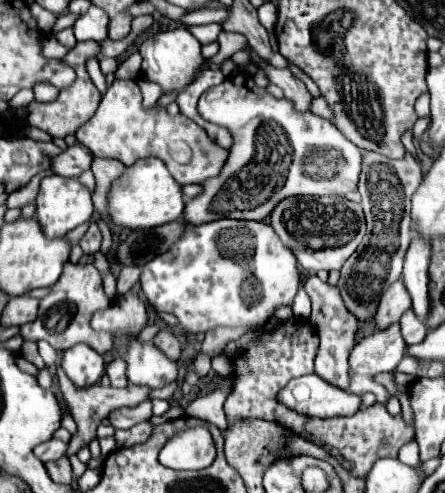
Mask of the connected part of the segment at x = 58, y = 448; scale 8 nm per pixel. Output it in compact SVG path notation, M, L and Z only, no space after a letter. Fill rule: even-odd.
M52 438L44 444L40 444L36 448L36 456L42 460L42 462L48 462L48 460L58 460L62 458L64 454L68 452L68 442L62 442L58 438Z

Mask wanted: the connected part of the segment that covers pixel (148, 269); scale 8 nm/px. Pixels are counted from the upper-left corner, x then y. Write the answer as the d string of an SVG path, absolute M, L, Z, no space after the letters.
M214 220L192 226L172 250L148 262L148 266L142 268L140 284L148 302L158 312L174 314L186 332L204 334L218 326L256 326L270 320L276 306L292 304L298 292L300 272L298 266L294 266L292 250L276 238L270 224L252 220Z

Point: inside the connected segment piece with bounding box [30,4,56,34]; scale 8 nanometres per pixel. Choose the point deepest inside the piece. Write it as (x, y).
(45, 20)

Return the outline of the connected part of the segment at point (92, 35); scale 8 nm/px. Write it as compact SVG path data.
M90 6L76 22L74 22L76 40L104 40L108 28L108 16L98 6Z

